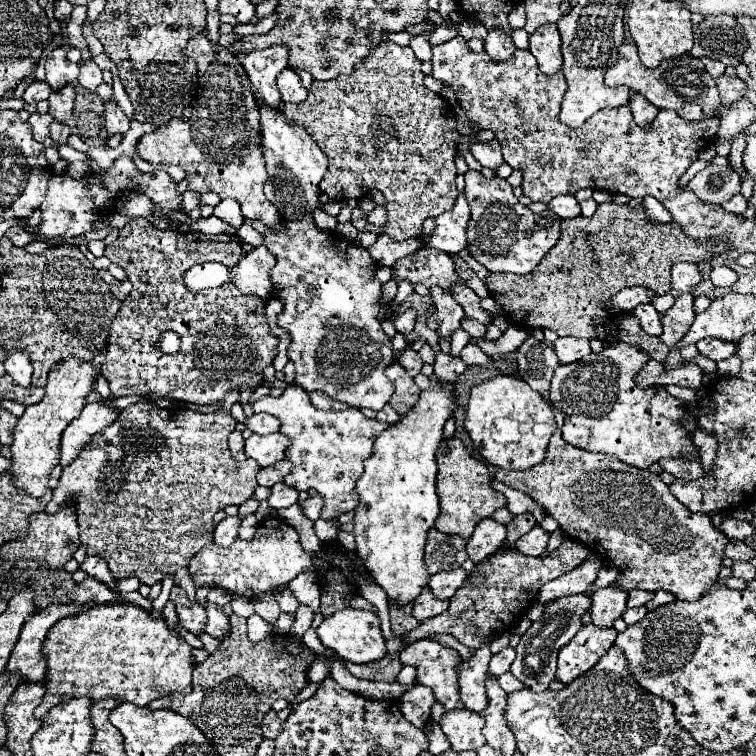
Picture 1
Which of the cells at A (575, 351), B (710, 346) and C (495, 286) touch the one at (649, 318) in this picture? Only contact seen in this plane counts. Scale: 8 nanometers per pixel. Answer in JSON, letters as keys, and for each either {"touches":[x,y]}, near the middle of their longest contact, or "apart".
{"A":"apart","B":"apart","C":{"touches":[641,327]}}

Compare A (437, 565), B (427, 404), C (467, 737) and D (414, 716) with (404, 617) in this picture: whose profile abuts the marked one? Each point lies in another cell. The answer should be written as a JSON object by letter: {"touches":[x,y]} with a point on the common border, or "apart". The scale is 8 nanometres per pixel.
{"A":"apart","B":{"touches":[400,606]},"C":"apart","D":"apart"}

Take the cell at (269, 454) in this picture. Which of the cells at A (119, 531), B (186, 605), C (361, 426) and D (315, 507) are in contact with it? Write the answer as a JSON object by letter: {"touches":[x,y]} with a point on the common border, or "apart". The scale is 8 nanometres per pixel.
{"A":{"touches":[255,460]},"B":"apart","C":{"touches":[289,442]},"D":"apart"}

